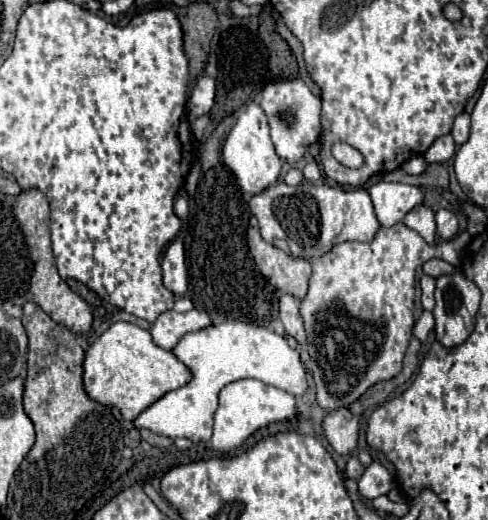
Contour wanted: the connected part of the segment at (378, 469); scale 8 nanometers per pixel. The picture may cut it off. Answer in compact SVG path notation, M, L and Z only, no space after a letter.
M372 461L370 467L366 467L364 475L358 481L358 493L368 501L372 501L380 495L386 495L392 487L394 487L392 475L378 461Z

